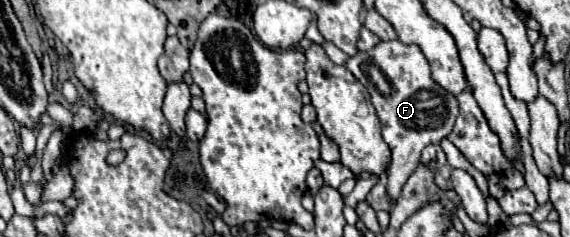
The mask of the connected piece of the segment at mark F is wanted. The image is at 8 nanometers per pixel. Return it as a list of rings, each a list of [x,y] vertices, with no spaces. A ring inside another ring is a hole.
[[[400,40],[380,42],[370,52],[358,52],[352,56],[346,64],[346,68],[366,86],[370,92],[372,104],[378,112],[378,118],[382,122],[382,138],[386,140],[390,148],[390,164],[388,164],[388,200],[390,204],[396,204],[400,198],[402,186],[412,176],[412,172],[420,164],[420,152],[428,144],[438,144],[442,138],[446,138],[454,122],[458,118],[458,102],[452,96],[452,106],[446,106],[448,92],[438,86],[430,76],[430,66],[418,46],[402,44]],[[372,70],[378,70],[384,80],[390,84],[390,92],[382,94],[376,82],[372,80]]]

